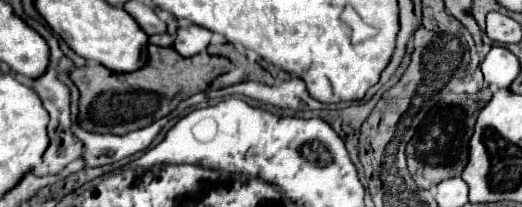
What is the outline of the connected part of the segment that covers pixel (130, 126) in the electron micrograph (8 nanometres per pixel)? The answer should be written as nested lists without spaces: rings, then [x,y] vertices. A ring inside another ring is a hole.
[[[150,44],[150,64],[136,72],[112,72],[102,64],[88,62],[86,68],[72,70],[70,78],[80,88],[80,116],[78,124],[84,130],[98,134],[126,134],[150,126],[168,116],[182,100],[204,92],[214,78],[232,70],[228,58],[200,52],[184,58],[174,48],[160,48]]]

